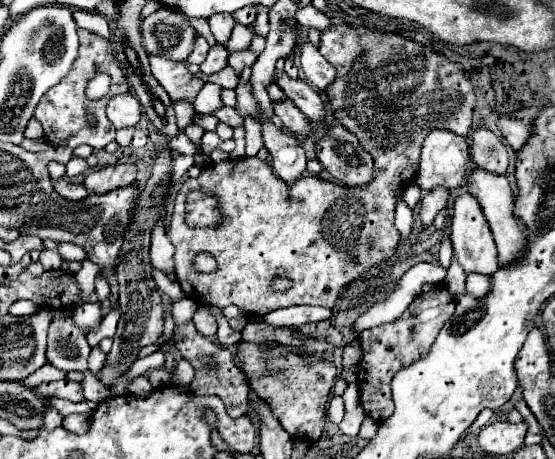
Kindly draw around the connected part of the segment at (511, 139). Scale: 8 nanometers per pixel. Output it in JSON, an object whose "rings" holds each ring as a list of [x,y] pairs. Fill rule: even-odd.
{"rings":[[[500,116],[498,118],[498,128],[502,132],[502,136],[508,140],[508,144],[514,148],[514,150],[520,150],[528,136],[530,136],[530,130],[528,126],[524,126],[520,120],[516,118],[508,118],[508,116]]]}

